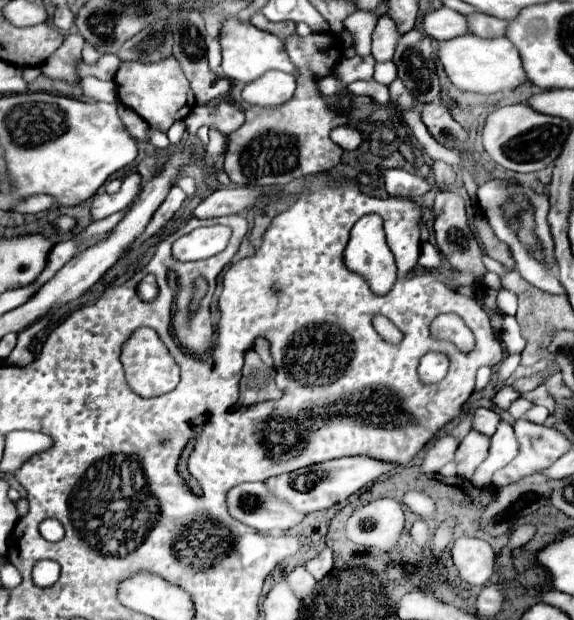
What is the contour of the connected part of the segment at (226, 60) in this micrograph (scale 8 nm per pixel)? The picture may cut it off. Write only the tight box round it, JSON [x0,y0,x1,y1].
[222,18,296,82]

